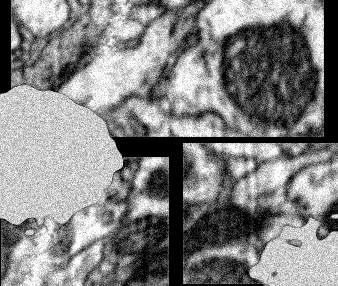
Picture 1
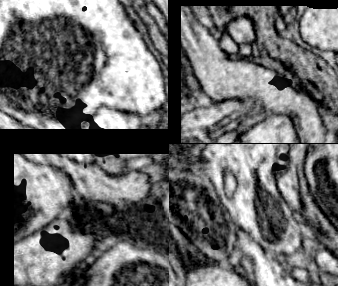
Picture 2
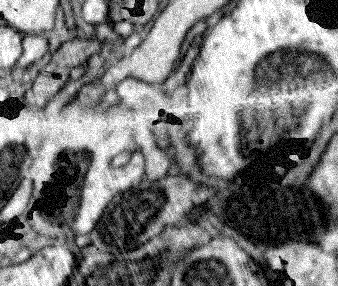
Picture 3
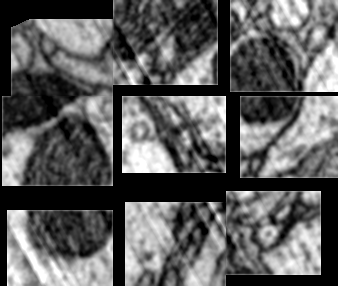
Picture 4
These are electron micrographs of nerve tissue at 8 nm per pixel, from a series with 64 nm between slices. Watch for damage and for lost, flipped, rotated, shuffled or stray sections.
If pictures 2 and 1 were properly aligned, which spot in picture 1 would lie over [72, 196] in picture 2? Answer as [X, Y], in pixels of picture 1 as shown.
[296, 199]

